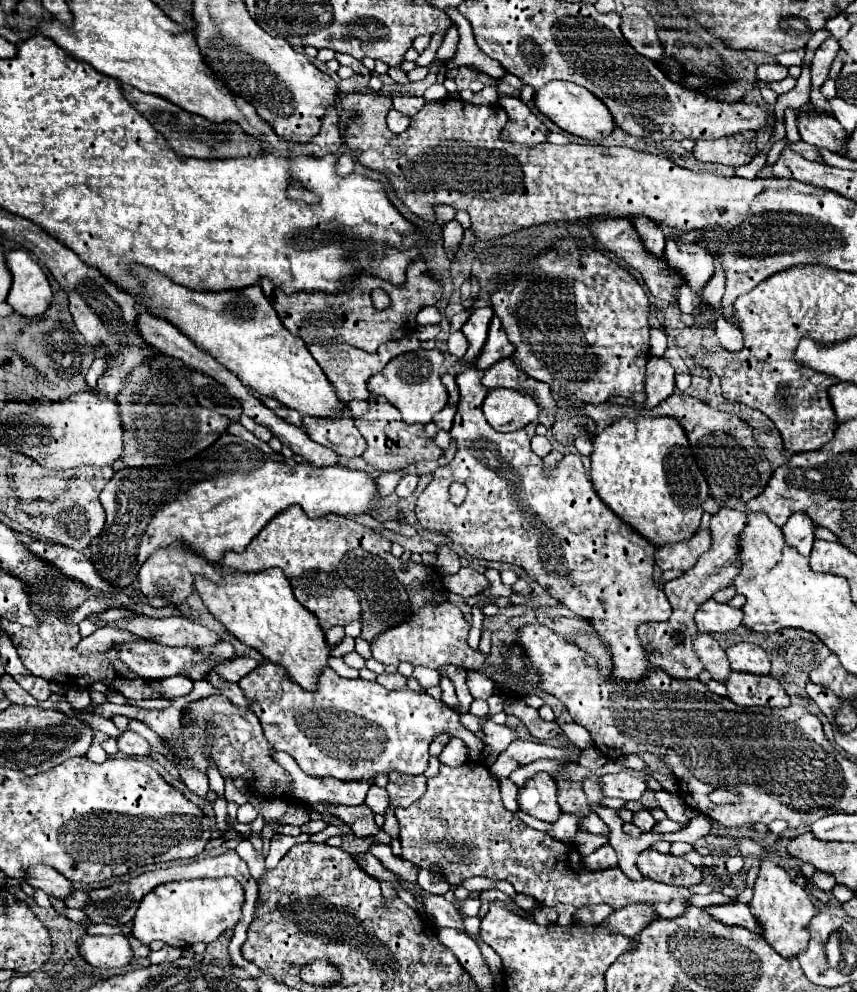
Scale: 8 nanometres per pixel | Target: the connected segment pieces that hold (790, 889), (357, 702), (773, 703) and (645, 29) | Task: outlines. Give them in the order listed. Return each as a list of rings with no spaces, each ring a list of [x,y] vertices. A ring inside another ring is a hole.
[[[762,862],[760,874],[754,884],[754,898],[750,902],[750,910],[762,928],[760,932],[762,938],[768,940],[778,954],[782,954],[784,958],[796,958],[806,950],[810,940],[808,926],[810,926],[810,920],[818,916],[818,910],[812,904],[806,890],[794,884],[790,876],[776,864]]]
[[[264,662],[252,672],[248,672],[238,686],[242,688],[244,696],[250,700],[250,710],[260,718],[264,734],[274,750],[282,750],[290,754],[296,764],[310,776],[318,778],[338,778],[338,780],[374,780],[376,774],[390,774],[392,770],[404,772],[404,774],[424,774],[428,768],[428,746],[434,736],[446,732],[448,736],[460,738],[470,750],[482,752],[484,744],[474,732],[466,730],[460,724],[460,714],[446,706],[444,702],[432,698],[426,692],[412,692],[408,688],[404,690],[384,690],[378,682],[366,682],[366,680],[346,680],[340,678],[332,668],[326,668],[320,676],[318,690],[306,692],[300,686],[294,686],[284,676],[284,668]]]
[[[732,672],[726,682],[726,688],[728,688],[730,700],[742,708],[748,708],[748,706],[786,708],[790,704],[786,690],[772,676]]]
[[[628,6],[620,12],[620,30],[630,46],[650,60],[658,60],[662,54],[662,44],[656,36],[656,22],[652,20],[650,12],[642,6]]]

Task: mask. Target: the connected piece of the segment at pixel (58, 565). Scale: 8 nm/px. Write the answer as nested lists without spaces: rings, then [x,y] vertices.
[[[30,540],[26,546],[34,556],[48,562],[62,576],[76,580],[80,584],[86,584],[90,588],[102,590],[102,592],[112,592],[112,586],[108,586],[108,582],[100,580],[92,562],[88,562],[88,556],[82,550],[74,550],[74,548],[68,548],[62,544],[46,544],[40,540]]]

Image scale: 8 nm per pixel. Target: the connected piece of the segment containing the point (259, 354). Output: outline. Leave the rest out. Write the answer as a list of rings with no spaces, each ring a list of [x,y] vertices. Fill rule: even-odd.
[[[134,266],[132,274],[140,276],[146,290],[146,294],[136,296],[136,300],[152,314],[172,322],[182,334],[192,338],[192,342],[236,374],[242,384],[252,386],[264,396],[276,398],[302,416],[338,418],[340,412],[348,408],[348,404],[336,396],[334,386],[328,382],[300,336],[294,336],[284,328],[258,284],[228,292],[194,292],[174,284],[156,270]]]

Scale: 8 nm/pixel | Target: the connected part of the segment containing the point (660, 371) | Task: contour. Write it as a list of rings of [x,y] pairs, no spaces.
[[[650,356],[646,366],[646,406],[658,406],[674,392],[674,368],[668,360]]]

